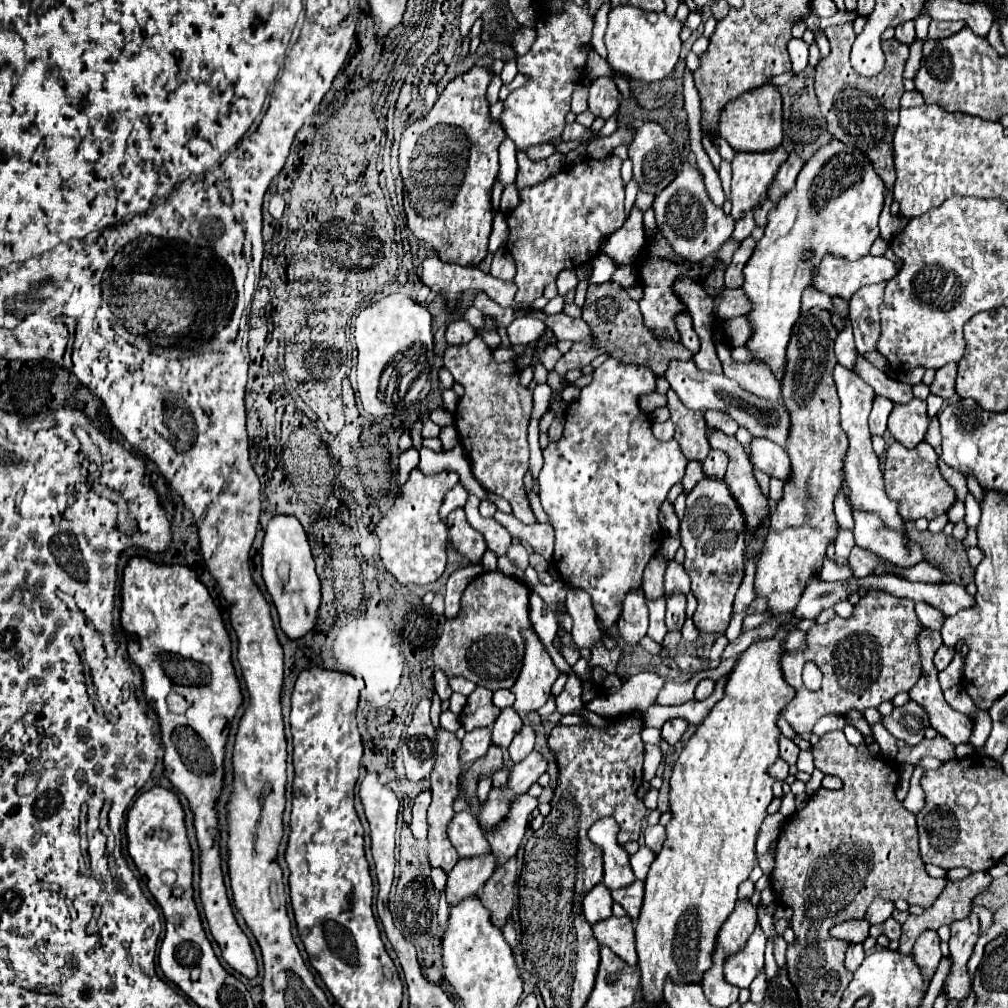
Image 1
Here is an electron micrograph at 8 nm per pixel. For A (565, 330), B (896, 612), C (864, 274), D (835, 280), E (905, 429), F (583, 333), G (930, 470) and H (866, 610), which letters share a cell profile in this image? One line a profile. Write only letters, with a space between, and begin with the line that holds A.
A F
B H
C D
E
G

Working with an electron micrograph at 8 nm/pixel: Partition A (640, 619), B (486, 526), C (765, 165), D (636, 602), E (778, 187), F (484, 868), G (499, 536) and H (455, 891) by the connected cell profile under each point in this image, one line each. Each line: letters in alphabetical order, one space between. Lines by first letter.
A D
B G
C
E
F H

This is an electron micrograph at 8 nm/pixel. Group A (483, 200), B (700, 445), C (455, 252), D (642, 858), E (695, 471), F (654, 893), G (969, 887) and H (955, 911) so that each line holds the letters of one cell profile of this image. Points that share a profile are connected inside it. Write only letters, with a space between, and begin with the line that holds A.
A C
B
D
E
F
G H

